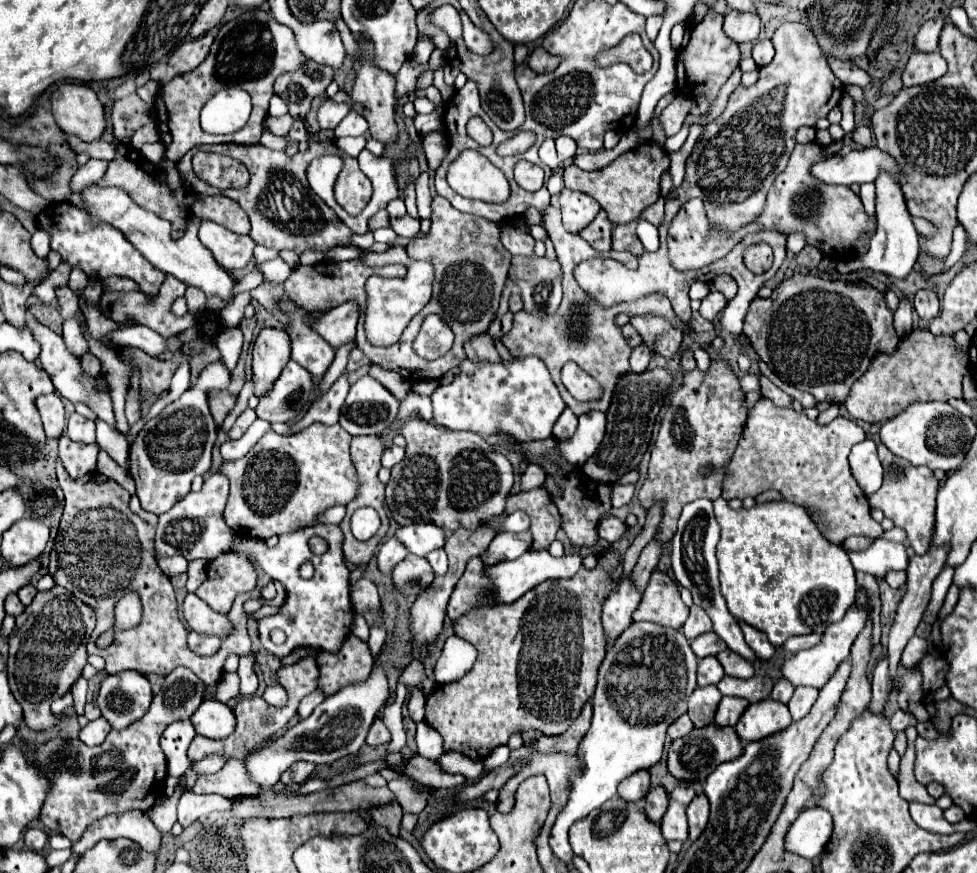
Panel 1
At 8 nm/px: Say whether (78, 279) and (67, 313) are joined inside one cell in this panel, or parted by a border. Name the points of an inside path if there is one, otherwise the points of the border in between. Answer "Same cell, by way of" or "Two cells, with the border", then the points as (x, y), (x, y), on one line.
Two cells, with the border (68, 285), (72, 289), (72, 292), (74, 292), (74, 294), (76, 294), (76, 296), (79, 297)

